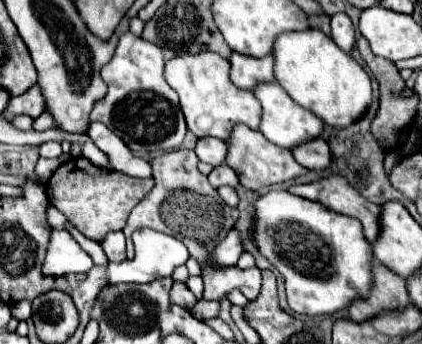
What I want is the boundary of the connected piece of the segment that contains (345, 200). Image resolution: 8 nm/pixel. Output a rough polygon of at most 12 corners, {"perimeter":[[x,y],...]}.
{"perimeter":[[339,174],[287,188],[291,194],[357,218],[369,242],[381,208]]}

